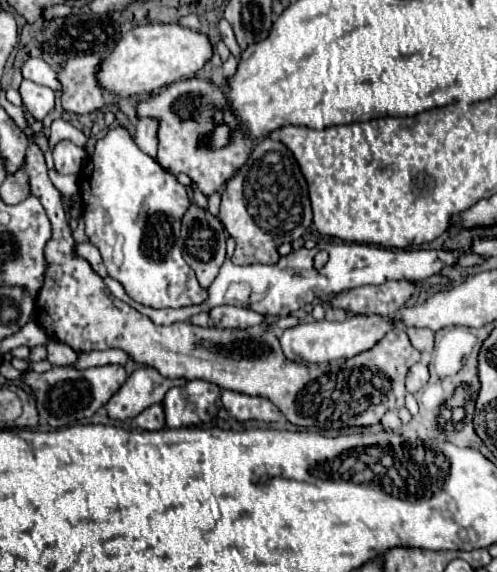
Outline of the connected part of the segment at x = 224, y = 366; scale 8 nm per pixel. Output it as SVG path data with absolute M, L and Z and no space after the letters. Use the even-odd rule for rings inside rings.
M29 141L25 171L31 195L41 201L53 225L53 235L45 245L45 283L37 293L33 317L49 337L83 353L123 349L131 361L155 367L163 377L185 377L189 381L203 379L221 389L267 397L293 425L317 427L329 433L337 433L337 417L343 427L375 425L385 411L405 405L405 377L409 367L421 359L421 353L411 345L403 325L397 325L387 333L381 345L345 359L343 363L333 363L327 369L285 359L277 335L265 325L251 329L197 327L189 321L155 325L127 303L113 301L103 279L93 271L89 261L77 255L77 241L73 239L61 193L51 183L45 155L35 141Z

